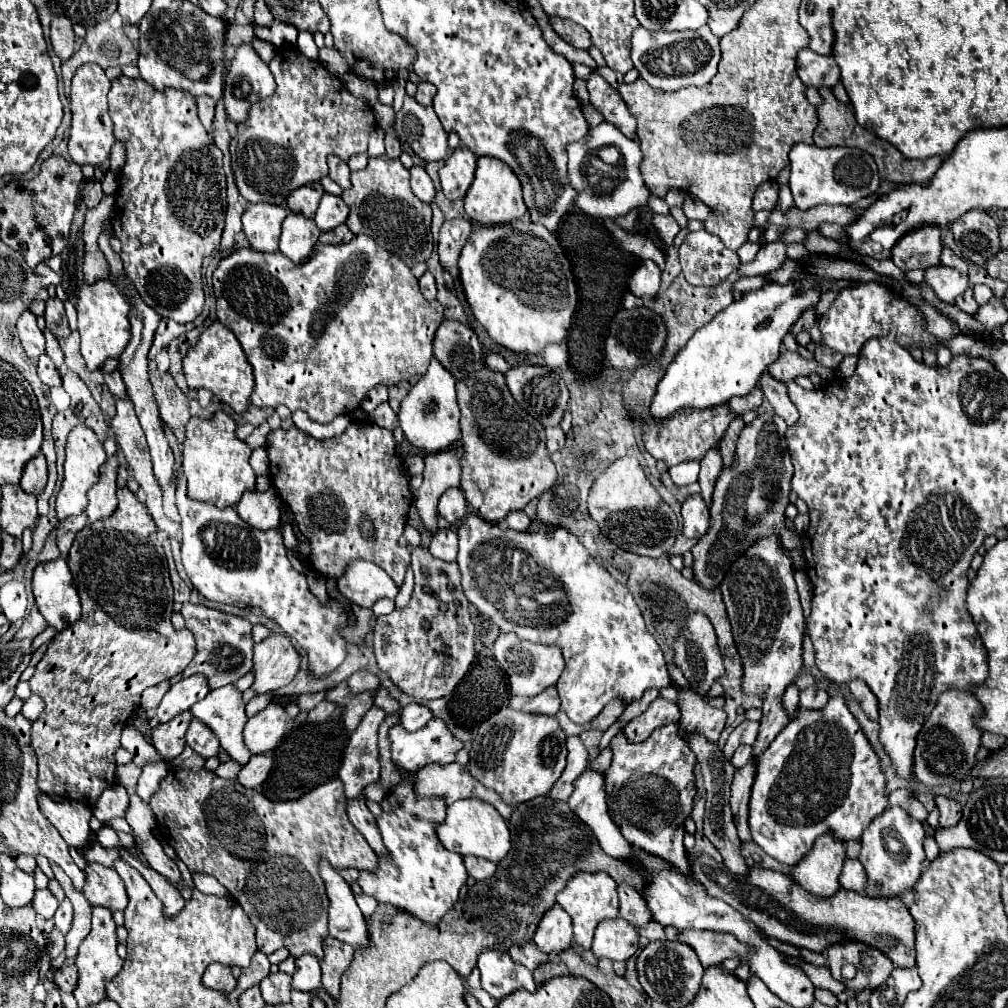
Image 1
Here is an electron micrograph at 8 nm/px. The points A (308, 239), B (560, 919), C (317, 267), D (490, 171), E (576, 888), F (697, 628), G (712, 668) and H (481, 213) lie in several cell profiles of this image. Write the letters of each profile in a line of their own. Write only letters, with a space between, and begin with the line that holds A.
A
B
C
D H
E
F G

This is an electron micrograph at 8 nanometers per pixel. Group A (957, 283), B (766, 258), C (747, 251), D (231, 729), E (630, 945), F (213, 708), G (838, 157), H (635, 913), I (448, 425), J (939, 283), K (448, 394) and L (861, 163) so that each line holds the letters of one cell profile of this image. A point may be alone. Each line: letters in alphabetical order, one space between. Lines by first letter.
A J
B
C
D F
E
G L
H
I K

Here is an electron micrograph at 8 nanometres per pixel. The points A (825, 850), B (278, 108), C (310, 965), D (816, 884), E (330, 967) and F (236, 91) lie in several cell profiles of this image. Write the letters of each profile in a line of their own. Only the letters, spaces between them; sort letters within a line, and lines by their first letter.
A D
B
C
E
F

